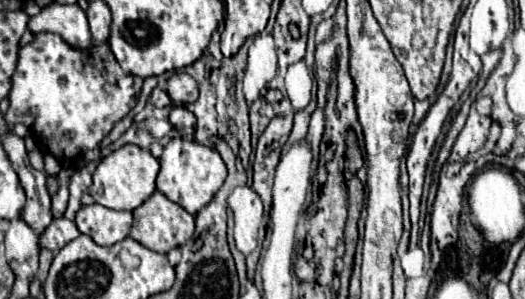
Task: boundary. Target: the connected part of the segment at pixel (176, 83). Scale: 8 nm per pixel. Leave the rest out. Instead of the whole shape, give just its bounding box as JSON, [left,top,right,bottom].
[166,73,198,103]

